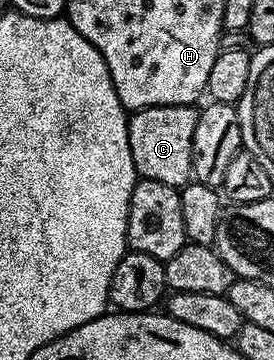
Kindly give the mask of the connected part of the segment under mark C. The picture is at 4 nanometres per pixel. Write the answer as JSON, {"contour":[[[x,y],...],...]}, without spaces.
{"contour":[[[151,105],[148,109],[135,110],[128,119],[128,142],[137,174],[146,181],[157,181],[177,187],[189,184],[193,180],[194,127],[198,127],[196,105]]]}

